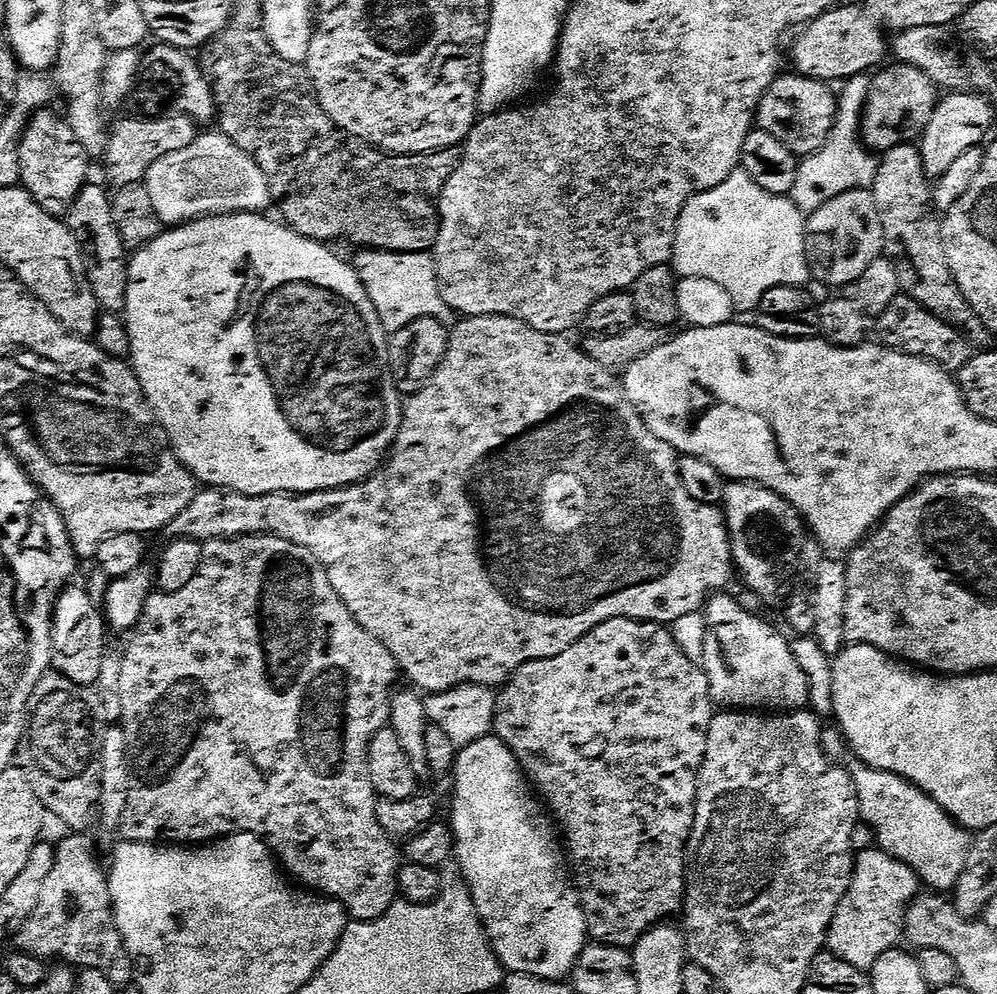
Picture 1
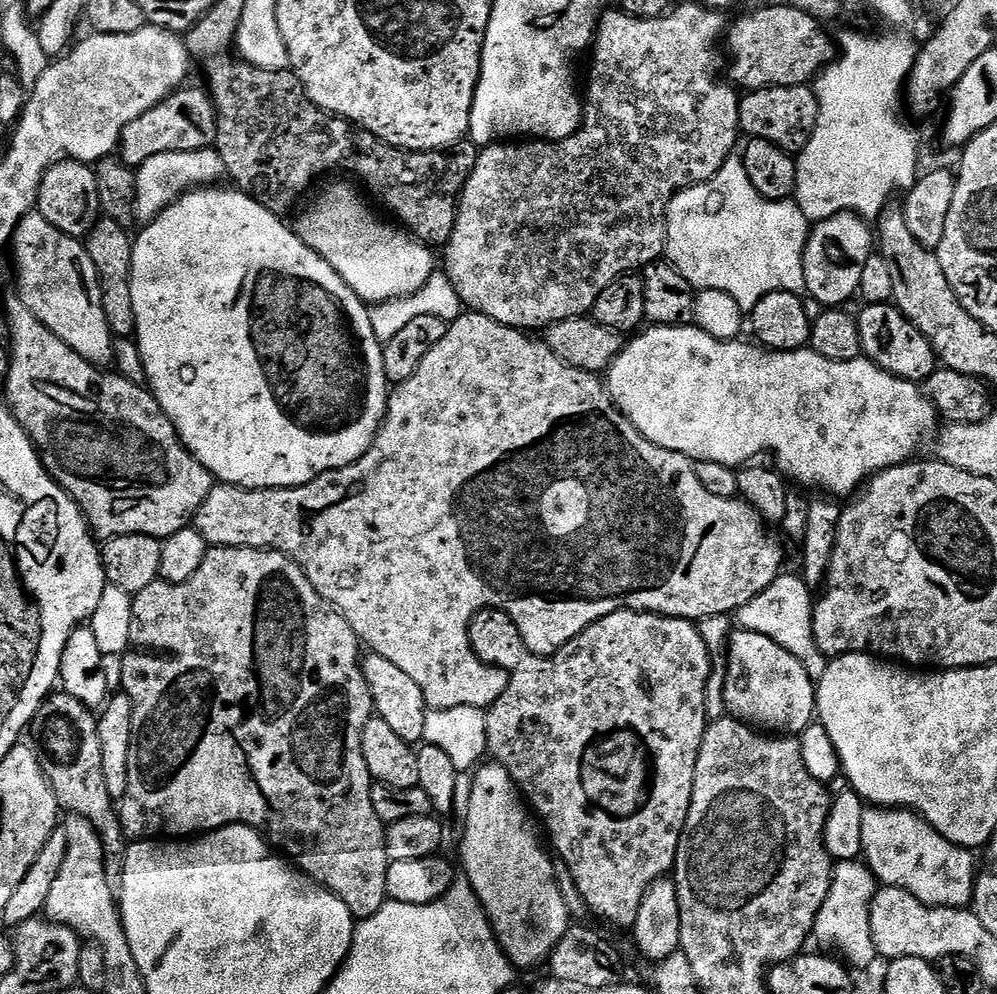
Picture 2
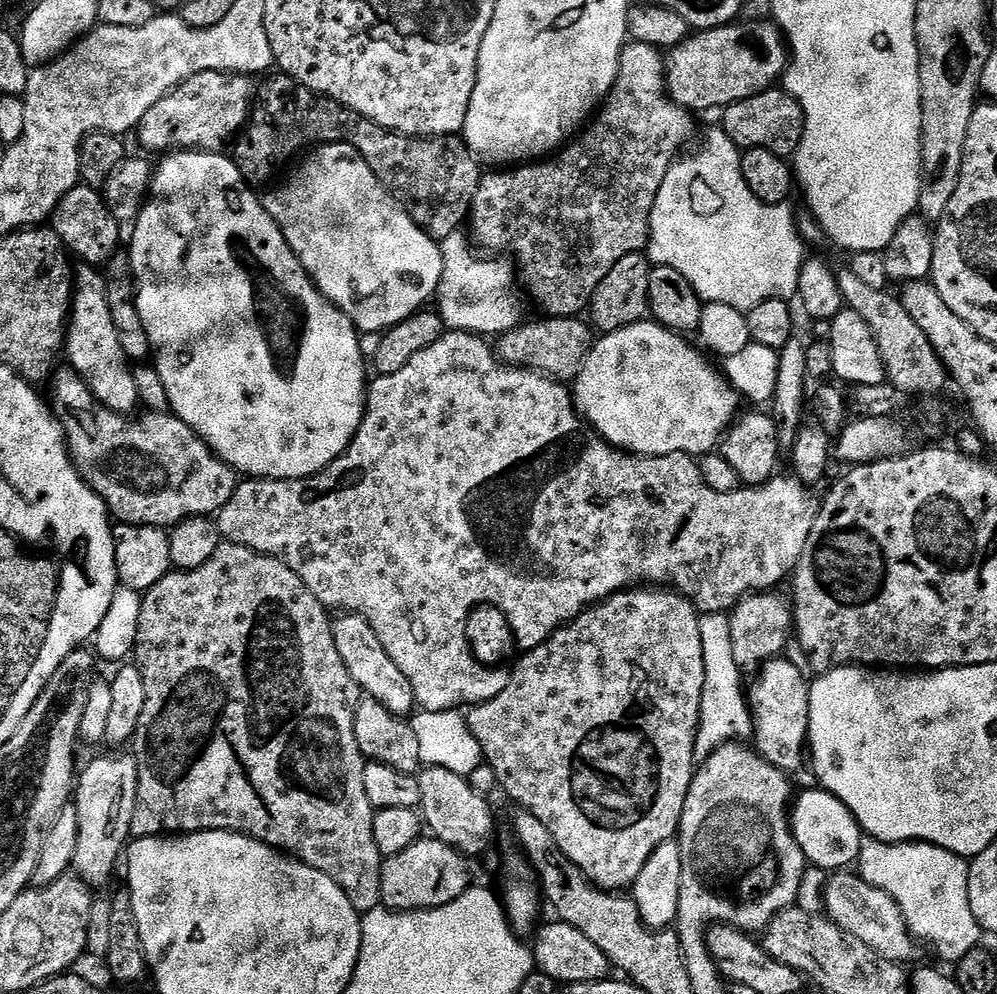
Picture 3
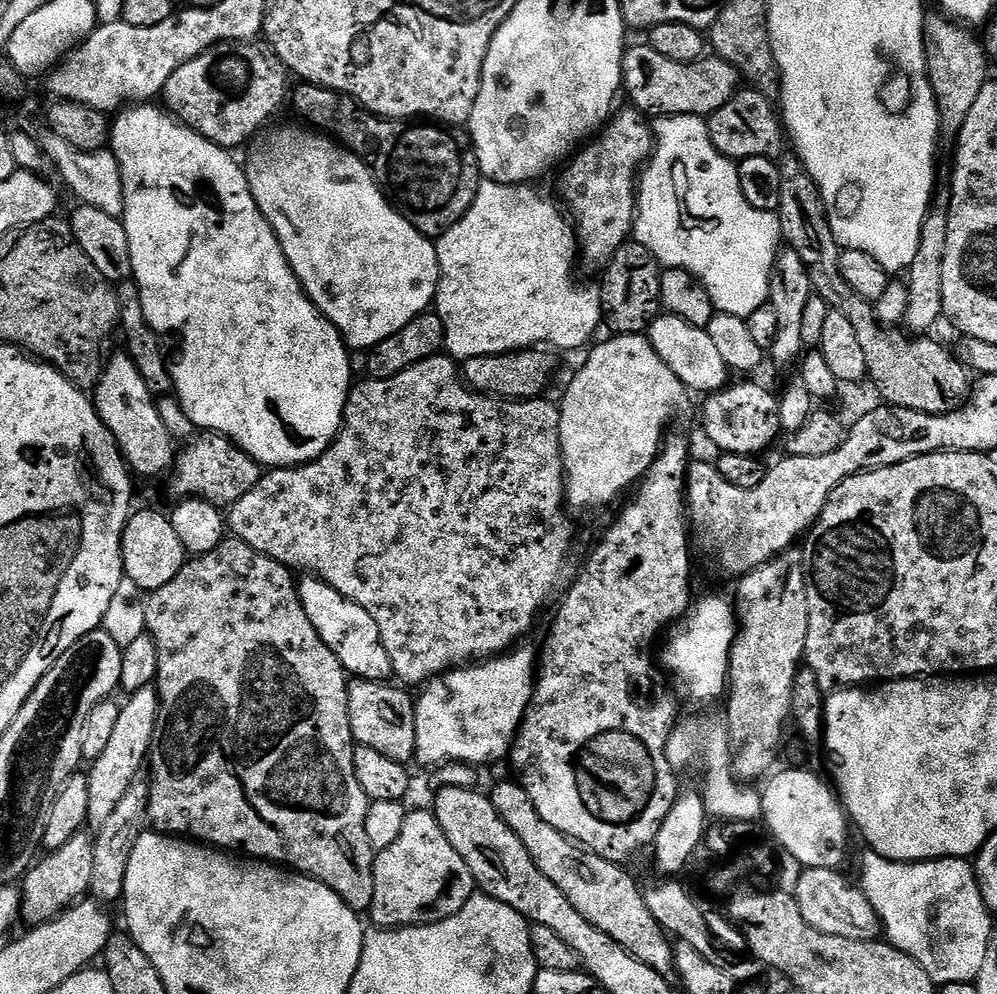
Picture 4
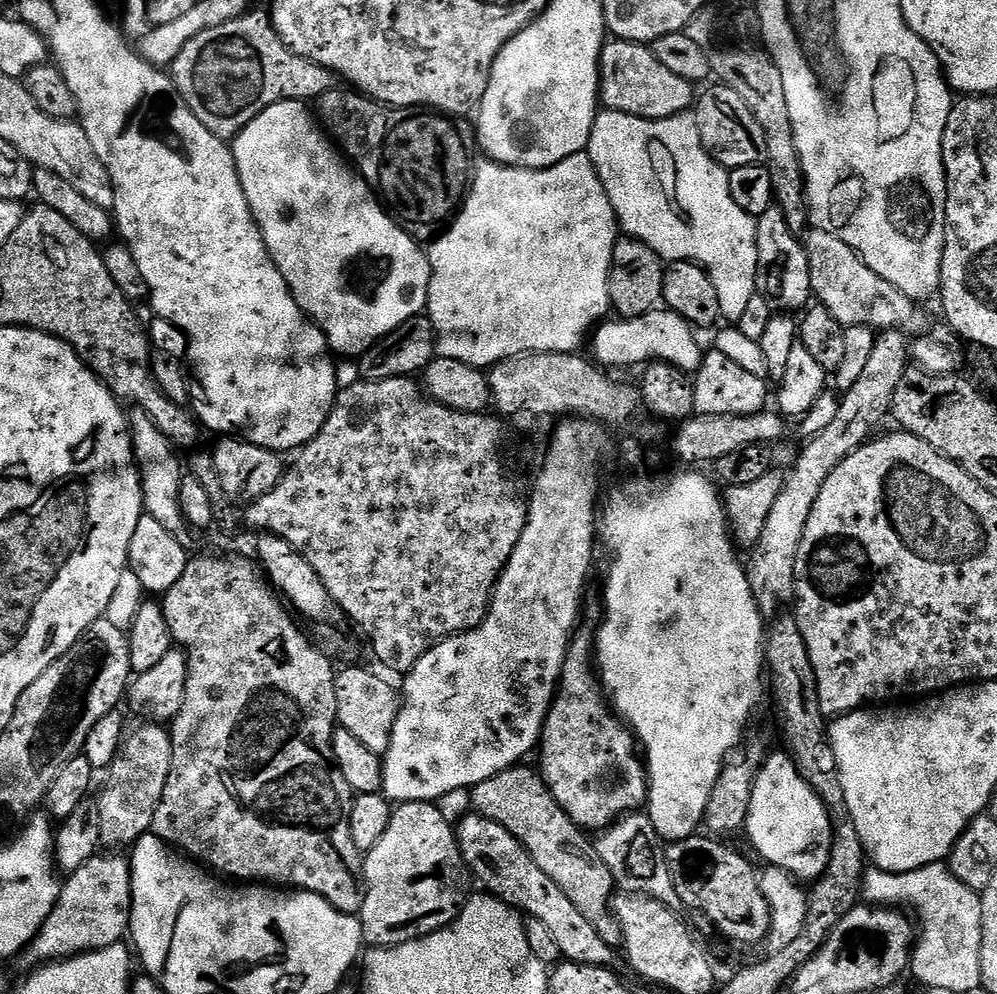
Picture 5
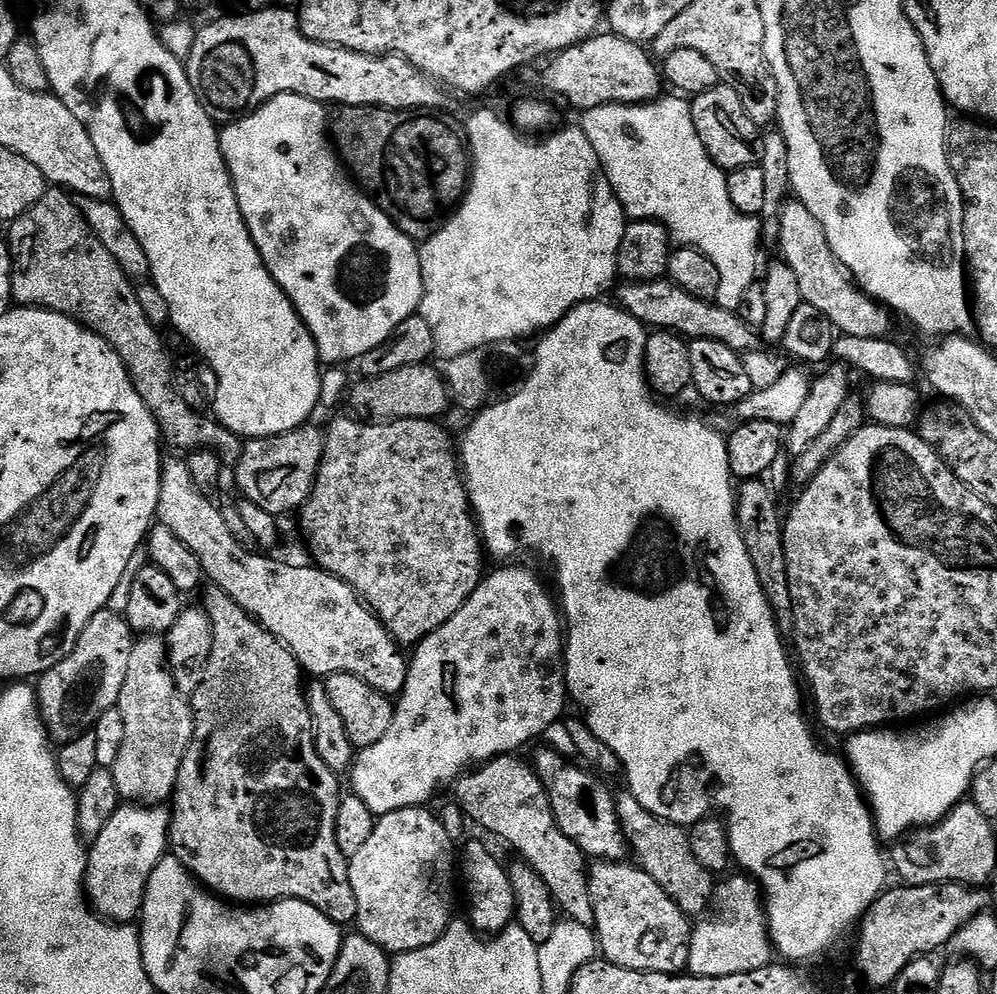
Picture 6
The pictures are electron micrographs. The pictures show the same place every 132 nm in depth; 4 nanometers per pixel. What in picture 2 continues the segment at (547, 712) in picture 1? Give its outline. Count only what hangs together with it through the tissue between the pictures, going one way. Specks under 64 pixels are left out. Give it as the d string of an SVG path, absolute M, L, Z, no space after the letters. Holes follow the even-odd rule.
M484 608L472 620L468 628L468 640L472 643L474 654L483 664L503 668L508 673L508 685L502 698L498 698L498 702L494 702L486 712L487 755L506 769L520 789L523 799L534 809L543 831L552 835L551 847L554 852L556 847L555 855L560 855L568 863L565 864L566 870L574 878L574 886L578 886L578 894L584 900L585 909L589 913L592 911L602 923L612 928L635 929L638 906L642 906L646 890L650 890L656 880L665 879L676 867L680 833L686 826L694 790L698 750L702 750L702 738L710 723L707 714L707 684L712 672L712 658L697 625L676 616L655 616L652 612L622 610L606 614L606 618L582 630L582 634L566 642L566 646L559 648L553 656L536 656L525 646L518 626L505 612L497 608Z

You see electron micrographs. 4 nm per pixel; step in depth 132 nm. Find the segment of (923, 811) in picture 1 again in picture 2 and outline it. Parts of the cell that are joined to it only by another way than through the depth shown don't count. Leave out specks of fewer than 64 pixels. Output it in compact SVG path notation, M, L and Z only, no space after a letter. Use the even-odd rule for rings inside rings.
M865 807L862 814L862 846L863 863L867 864L881 885L906 890L929 908L968 908L971 905L978 875L976 864L972 861L973 853L942 838L942 834L938 834L938 830L934 830L934 826L926 823L919 814L903 808Z

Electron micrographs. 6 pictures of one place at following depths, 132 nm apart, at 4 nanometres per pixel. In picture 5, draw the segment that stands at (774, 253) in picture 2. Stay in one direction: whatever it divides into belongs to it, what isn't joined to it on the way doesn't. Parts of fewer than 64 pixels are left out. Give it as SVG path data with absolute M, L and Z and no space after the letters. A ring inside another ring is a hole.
M600 110L596 113L596 121L592 127L590 134L590 142L587 146L587 154L594 162L598 178L602 182L604 191L611 194L613 199L612 205L616 211L616 219L619 227L624 228L629 237L646 242L646 246L650 246L659 255L661 260L671 262L673 260L692 260L695 264L701 264L702 267L710 274L710 282L714 282L714 290L718 290L718 306L720 307L720 315L725 321L735 322L738 318L742 318L742 310L746 310L746 305L750 303L750 298L757 295L756 275L758 274L758 246L756 245L756 223L757 221L750 214L746 214L746 210L741 210L734 202L734 198L730 198L730 182L728 181L729 169L716 163L710 158L710 154L702 146L700 135L698 134L698 126L696 125L696 117L692 114L681 114L679 116L671 116L665 120L643 120L637 116L630 114L622 114L611 110ZM619 196L672 196L672 200L619 200Z

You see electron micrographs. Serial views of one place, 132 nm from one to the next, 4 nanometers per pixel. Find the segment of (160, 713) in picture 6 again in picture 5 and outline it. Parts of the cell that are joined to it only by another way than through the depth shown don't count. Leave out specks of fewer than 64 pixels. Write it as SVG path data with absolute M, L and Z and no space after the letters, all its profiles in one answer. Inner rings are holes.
M147 722L141 728L127 733L120 753L114 758L107 773L104 793L98 796L102 814L101 845L125 844L131 846L141 836L152 831L154 814L162 802L162 790L166 790L166 778L170 778L172 765L172 734L163 723Z

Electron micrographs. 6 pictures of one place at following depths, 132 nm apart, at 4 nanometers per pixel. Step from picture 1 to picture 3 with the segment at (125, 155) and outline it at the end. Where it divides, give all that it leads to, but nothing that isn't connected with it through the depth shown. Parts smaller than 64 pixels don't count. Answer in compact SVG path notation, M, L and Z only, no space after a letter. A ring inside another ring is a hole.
M203 72L194 74L189 80L172 89L167 96L162 97L150 110L146 110L146 118L134 129L134 136L140 139L140 144L148 152L171 154L177 150L195 150L197 152L223 153L224 147L231 145L239 137L243 127L248 122L254 103L254 84L247 75L231 72Z

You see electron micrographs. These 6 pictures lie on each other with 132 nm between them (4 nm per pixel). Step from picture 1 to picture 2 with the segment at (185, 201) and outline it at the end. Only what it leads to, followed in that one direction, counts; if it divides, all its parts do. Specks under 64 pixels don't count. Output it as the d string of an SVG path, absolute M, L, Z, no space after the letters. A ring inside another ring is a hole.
M215 147L199 148L189 152L171 152L154 154L147 162L135 169L136 174L136 220L141 225L149 224L162 210L166 210L174 201L183 198L186 193L205 186L216 186L225 179L224 163Z

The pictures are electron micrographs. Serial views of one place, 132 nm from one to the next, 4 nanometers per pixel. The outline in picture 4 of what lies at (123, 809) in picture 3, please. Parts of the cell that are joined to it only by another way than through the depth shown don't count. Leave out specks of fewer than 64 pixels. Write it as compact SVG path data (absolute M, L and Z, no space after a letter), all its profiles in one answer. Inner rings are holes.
M149 686L131 693L128 701L120 704L118 723L114 725L114 735L106 746L102 758L91 761L92 772L87 773L90 782L90 814L88 824L99 830L110 814L114 814L130 786L141 775L140 767L145 767L152 750L152 739L156 733L156 723L160 713L160 697L155 687Z

